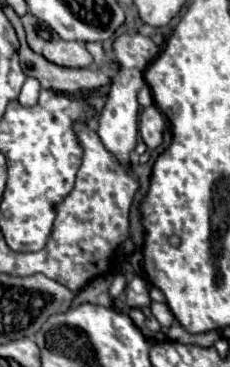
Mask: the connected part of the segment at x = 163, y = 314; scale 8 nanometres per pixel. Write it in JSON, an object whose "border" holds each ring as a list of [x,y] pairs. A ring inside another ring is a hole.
{"border":[[[152,301],[152,305],[150,305],[150,309],[152,309],[152,313],[154,313],[154,317],[160,321],[160,325],[162,327],[170,327],[170,323],[174,321],[174,315],[172,315],[172,311],[168,309],[168,305],[164,305],[164,303],[156,303],[156,301]]]}

